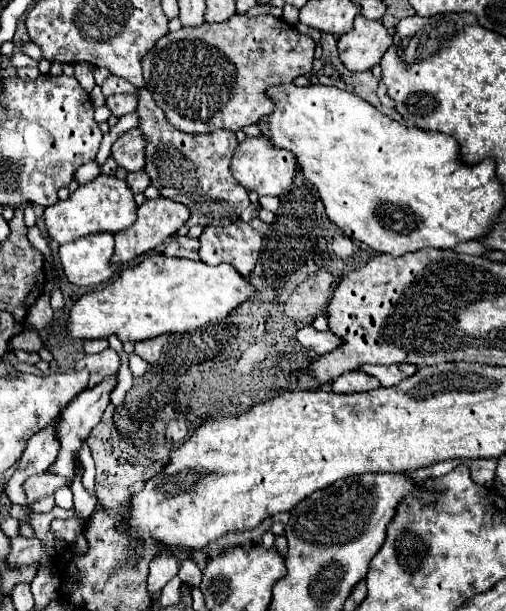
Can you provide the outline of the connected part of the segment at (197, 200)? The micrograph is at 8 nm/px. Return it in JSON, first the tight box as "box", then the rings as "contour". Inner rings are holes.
{"box":[144,90,250,226],"contour":[[[146,90],[146,142],[144,170],[164,198],[172,198],[190,210],[186,226],[228,226],[250,206],[248,190],[230,174],[232,150],[236,150],[238,144],[234,132],[214,130],[212,134],[184,134],[164,118],[164,110],[152,102],[152,94]]]}

